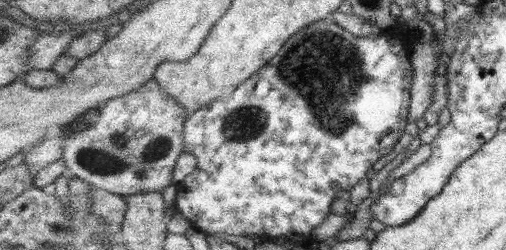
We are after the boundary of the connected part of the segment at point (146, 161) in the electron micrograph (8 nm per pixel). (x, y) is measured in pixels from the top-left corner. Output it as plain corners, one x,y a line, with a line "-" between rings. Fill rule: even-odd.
156,80
126,97
114,98
101,108
99,121
83,132
71,134
64,146
63,160
75,176
91,182
95,187
128,197
139,193
163,192
175,184
176,166
185,153
186,128
191,112
176,97
172,97

